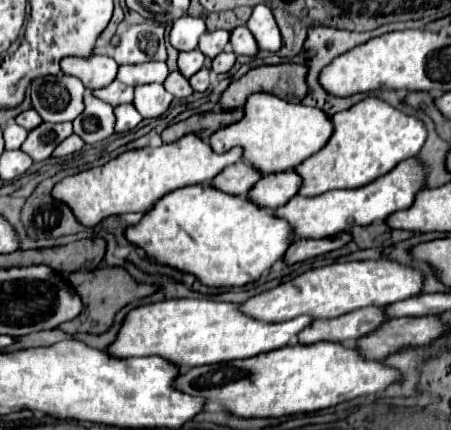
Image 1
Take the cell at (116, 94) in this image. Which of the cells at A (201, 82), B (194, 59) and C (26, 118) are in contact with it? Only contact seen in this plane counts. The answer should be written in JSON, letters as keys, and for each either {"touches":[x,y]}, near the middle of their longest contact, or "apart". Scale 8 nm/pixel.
{"A":"apart","B":"apart","C":"apart"}

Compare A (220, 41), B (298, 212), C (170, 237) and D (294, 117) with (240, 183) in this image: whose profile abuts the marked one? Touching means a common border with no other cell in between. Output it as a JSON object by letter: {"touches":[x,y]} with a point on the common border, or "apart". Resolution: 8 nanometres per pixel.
{"A":"apart","B":"apart","C":{"touches":[225,192]},"D":{"touches":[252,166]}}

